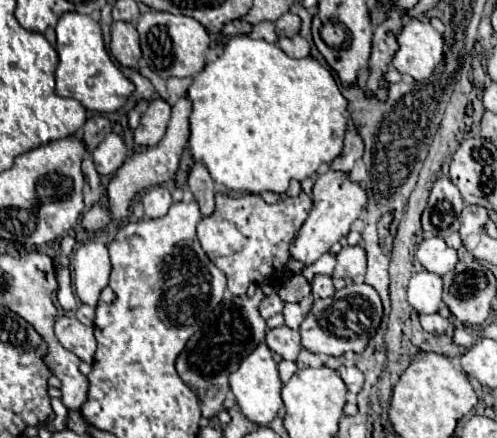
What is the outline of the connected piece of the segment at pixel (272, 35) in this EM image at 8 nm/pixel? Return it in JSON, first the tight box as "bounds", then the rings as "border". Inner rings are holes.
{"bounds":[248,22,278,42],"border":[[[260,22],[260,24],[256,24],[248,36],[262,38],[266,42],[278,42],[278,36],[276,36],[276,30],[274,30],[272,22]]]}

